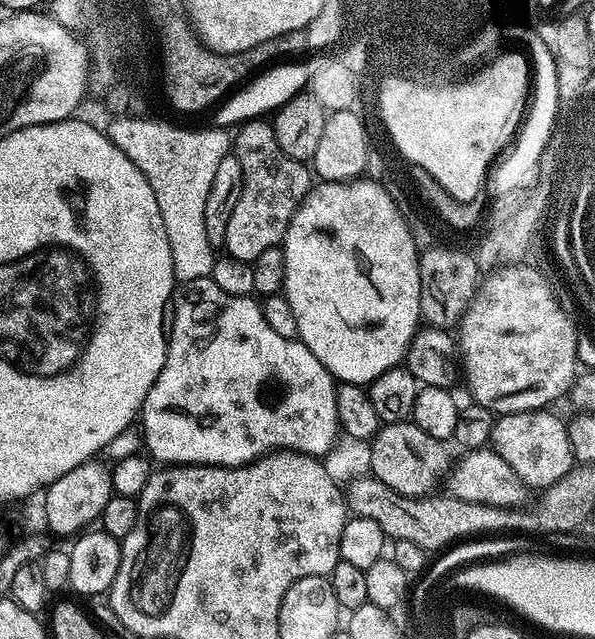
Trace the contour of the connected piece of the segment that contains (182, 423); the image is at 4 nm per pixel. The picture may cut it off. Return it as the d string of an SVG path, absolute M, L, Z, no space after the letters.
M210 276L185 280L176 287L173 293L173 311L169 316L165 366L161 366L161 374L157 374L157 382L153 382L153 386L143 403L141 413L143 443L150 459L155 462L160 460L158 463L163 466L216 464L222 468L240 468L242 464L250 464L252 460L258 460L259 457L266 456L267 453L276 450L304 452L307 456L323 458L333 447L341 432L337 418L336 387L335 377L329 374L329 370L325 370L325 366L321 366L321 362L317 362L317 358L313 358L313 350L306 348L299 339L290 340L281 334L277 334L277 330L269 327L269 322L265 322L260 301L254 295L234 296L233 294L225 294L225 290L221 290L221 286L217 286L217 282L213 282Z

